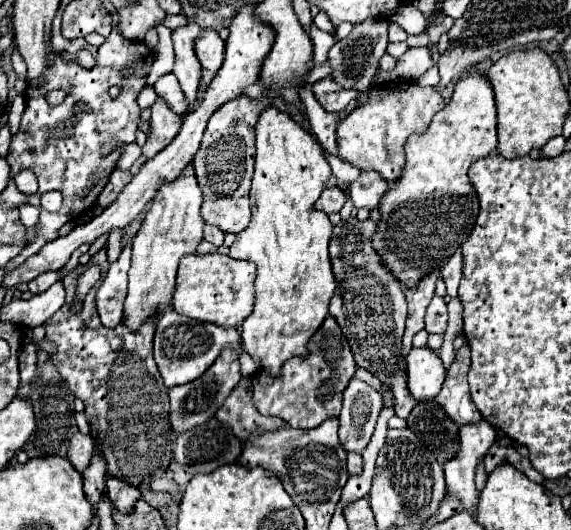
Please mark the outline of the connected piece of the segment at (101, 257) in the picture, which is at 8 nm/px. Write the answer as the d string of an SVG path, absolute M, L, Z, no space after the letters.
M103 248L103 250L99 250L91 260L89 260L89 264L97 264L97 266L101 266L101 276L105 278L107 276L107 270L109 270L109 260L107 260L107 250Z

